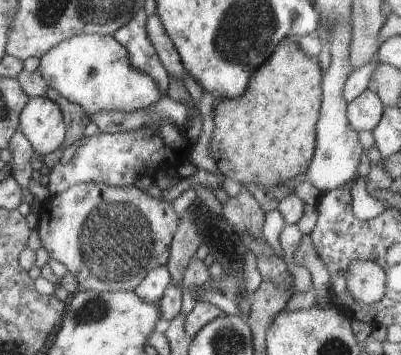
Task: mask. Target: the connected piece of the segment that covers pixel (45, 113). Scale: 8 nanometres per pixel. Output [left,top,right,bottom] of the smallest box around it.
[19,98,67,155]

